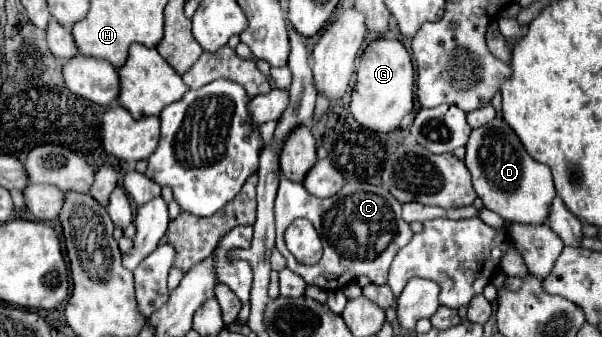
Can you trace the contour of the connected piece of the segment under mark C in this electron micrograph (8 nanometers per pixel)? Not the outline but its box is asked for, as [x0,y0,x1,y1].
[275,179,413,291]

